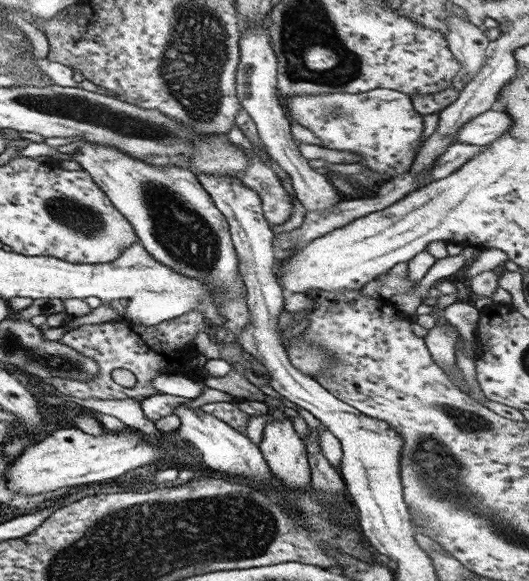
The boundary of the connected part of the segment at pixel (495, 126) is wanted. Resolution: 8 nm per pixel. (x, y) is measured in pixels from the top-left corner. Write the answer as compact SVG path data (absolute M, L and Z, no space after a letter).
M487 110L463 123L457 129L454 142L473 144L473 146L489 145L494 139L509 131L509 124L509 116L505 112Z

